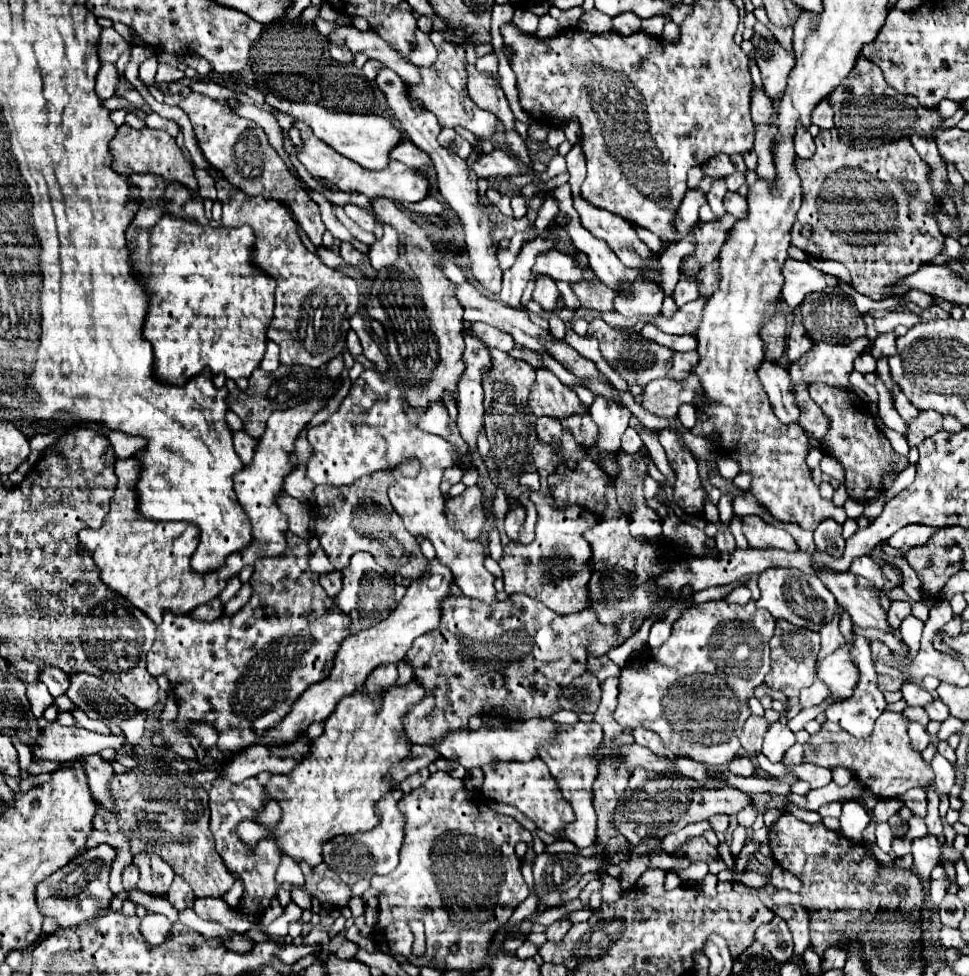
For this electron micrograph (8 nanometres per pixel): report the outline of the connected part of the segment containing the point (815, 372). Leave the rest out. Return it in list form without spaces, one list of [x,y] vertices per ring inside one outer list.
[[[860,336],[846,344],[816,342],[808,354],[792,362],[792,382],[824,382],[828,386],[846,388],[848,376],[854,370],[854,360],[872,346],[868,336]]]

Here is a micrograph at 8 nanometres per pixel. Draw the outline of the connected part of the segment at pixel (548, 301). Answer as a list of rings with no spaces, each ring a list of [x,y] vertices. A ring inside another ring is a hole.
[[[536,276],[536,288],[534,288],[532,300],[538,302],[542,306],[542,310],[552,312],[558,304],[558,298],[560,298],[560,292],[558,292],[554,280],[550,276]]]

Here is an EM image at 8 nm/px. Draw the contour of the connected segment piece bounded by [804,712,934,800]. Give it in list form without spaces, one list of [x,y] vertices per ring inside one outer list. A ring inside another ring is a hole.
[[[884,712],[880,718],[878,728],[874,728],[870,738],[858,740],[844,732],[836,724],[824,722],[822,730],[814,736],[810,736],[808,744],[804,746],[804,762],[812,762],[824,768],[846,768],[852,772],[854,780],[862,784],[862,788],[870,790],[880,800],[890,800],[896,796],[902,796],[910,788],[924,788],[932,778],[934,772],[930,766],[922,762],[922,756],[910,748],[908,738],[908,718],[898,712]]]

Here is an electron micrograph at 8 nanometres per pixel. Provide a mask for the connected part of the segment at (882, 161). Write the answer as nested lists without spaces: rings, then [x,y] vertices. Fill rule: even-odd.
[[[822,130],[816,138],[816,154],[810,160],[796,158],[796,170],[802,178],[804,198],[800,208],[800,218],[792,230],[792,246],[798,246],[808,256],[816,260],[836,260],[850,270],[852,286],[856,292],[872,298],[884,300],[886,292],[898,280],[914,274],[922,264],[936,258],[944,246],[944,234],[936,226],[936,218],[932,210],[936,210],[938,200],[934,188],[930,186],[930,168],[914,150],[908,138],[894,140],[890,144],[878,148],[854,148],[846,146],[838,138],[838,130]],[[900,180],[908,180],[918,184],[920,192],[916,198],[904,198],[900,188]],[[804,224],[812,224],[812,238],[804,238],[800,228]]]

